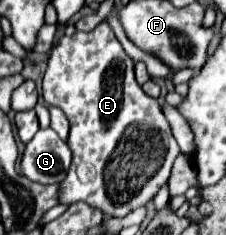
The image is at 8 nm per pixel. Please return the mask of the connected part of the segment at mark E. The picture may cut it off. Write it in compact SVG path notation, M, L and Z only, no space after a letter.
M108 22L98 24L92 32L76 32L72 38L60 38L50 52L42 96L48 106L58 106L70 122L68 146L72 150L72 166L64 182L60 182L60 204L86 202L92 208L98 208L104 216L124 218L132 210L146 206L168 182L180 148L170 132L170 124L162 114L158 100L148 96L138 86L134 78L134 60L124 52Z

